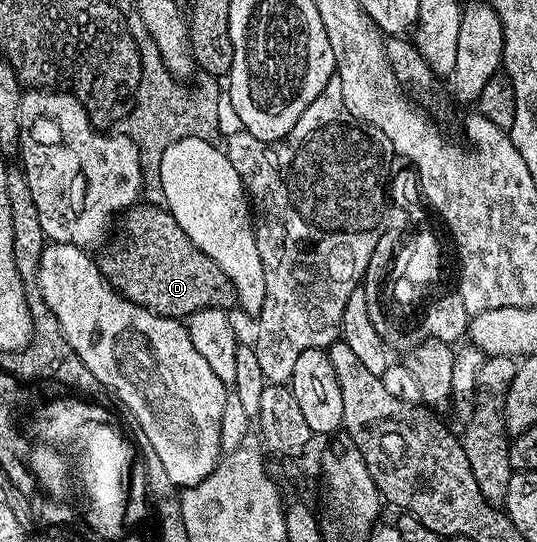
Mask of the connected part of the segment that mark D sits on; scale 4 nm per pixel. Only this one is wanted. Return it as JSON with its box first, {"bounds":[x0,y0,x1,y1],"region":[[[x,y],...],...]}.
{"bounds":[97,201,239,321],"region":[[[140,201],[134,207],[124,211],[113,238],[99,253],[97,262],[103,276],[126,299],[149,309],[154,315],[183,321],[193,312],[206,307],[231,309],[231,306],[234,308],[239,302],[239,295],[235,292],[233,281],[225,273],[225,269],[221,269],[221,265],[213,261],[213,257],[209,257],[204,251],[197,249],[193,241],[189,241],[185,229],[177,225],[177,221],[171,216],[166,206]]]}

